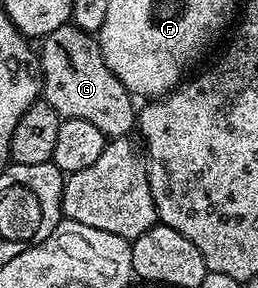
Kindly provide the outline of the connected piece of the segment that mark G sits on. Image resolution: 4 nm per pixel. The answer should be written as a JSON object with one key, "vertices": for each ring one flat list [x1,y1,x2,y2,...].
{"vertices":[[71,22,59,26,59,30,51,30,39,44,39,71,41,73,41,91,44,100,66,120,83,118,83,122,91,122,107,138,127,136,134,131,138,109,133,108,134,97,115,78,115,74,107,66,101,53,101,45,96,35,76,28]]}

